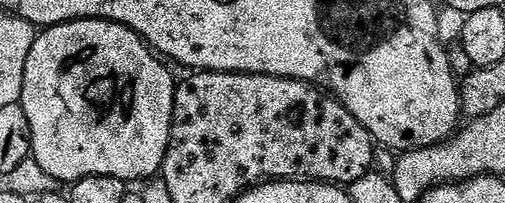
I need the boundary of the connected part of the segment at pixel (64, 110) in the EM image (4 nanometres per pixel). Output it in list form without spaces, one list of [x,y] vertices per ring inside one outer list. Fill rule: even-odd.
[[[71,20],[65,24],[56,24],[53,28],[43,29],[37,35],[34,46],[30,46],[30,58],[26,58],[26,74],[22,82],[19,102],[26,114],[26,122],[30,122],[31,159],[50,178],[59,181],[64,186],[71,186],[76,181],[91,176],[109,176],[125,182],[144,179],[147,181],[149,178],[155,177],[163,169],[166,150],[172,137],[172,115],[178,87],[177,81],[172,81],[167,67],[169,68],[169,65],[145,44],[143,38],[134,29],[128,28],[125,24],[115,24],[112,20]]]

